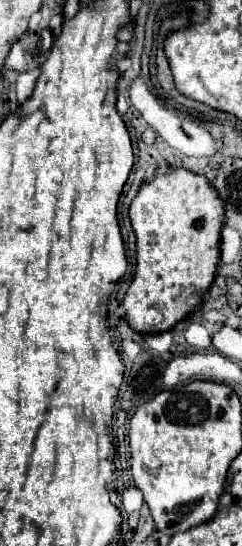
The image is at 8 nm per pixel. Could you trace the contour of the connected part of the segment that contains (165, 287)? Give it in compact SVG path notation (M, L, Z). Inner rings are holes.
M170 169L166 175L158 175L142 185L132 199L128 217L136 235L136 273L122 305L126 311L124 317L136 333L150 335L172 331L176 323L186 319L202 303L204 293L214 283L220 259L220 229L224 225L224 203L216 195L218 193L202 175L186 169Z

